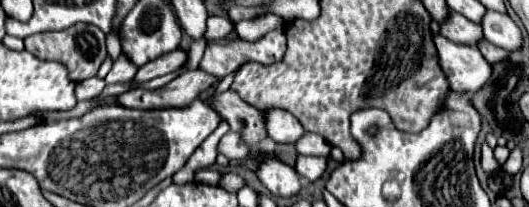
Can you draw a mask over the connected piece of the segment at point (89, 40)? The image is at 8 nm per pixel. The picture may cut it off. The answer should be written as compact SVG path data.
M77 23L75 27L63 29L63 31L51 31L51 33L39 33L25 39L25 49L33 53L35 57L43 61L57 61L67 67L67 75L73 83L85 81L89 77L95 77L99 71L99 65L103 63L107 51L105 51L105 33L99 31L99 27L91 27L85 23Z

